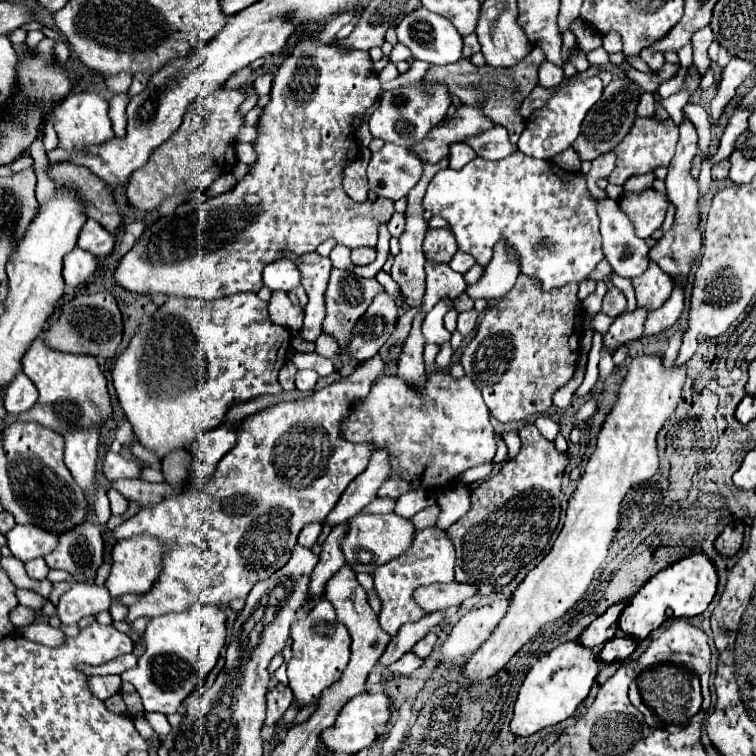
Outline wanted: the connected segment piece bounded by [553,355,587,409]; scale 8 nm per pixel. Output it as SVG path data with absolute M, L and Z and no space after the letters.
M579 355L577 361L577 369L573 373L573 377L569 379L569 383L561 387L553 396L553 405L565 409L572 400L574 392L583 383L583 375L585 375L585 365L587 365L587 355Z

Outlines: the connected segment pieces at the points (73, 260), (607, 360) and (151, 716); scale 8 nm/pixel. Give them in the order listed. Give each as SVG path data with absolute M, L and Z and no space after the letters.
M75 247L63 259L63 277L65 277L65 283L71 287L77 287L79 283L83 283L89 275L95 273L95 269L97 269L95 255L79 247Z
M601 351L601 359L598 365L599 377L608 377L612 373L614 367L615 364L613 359L611 359L611 355L609 355L607 351Z
M147 713L145 717L147 717L147 721L151 723L151 727L155 729L157 735L165 737L171 731L171 725L169 725L169 721L167 721L165 715L161 715L161 713Z

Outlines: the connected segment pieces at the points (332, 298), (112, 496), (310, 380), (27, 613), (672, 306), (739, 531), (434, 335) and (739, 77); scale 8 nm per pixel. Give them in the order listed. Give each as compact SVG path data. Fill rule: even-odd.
M333 269L331 271L331 279L325 291L325 319L323 319L323 333L331 335L341 349L347 349L351 339L353 339L353 327L357 323L357 319L367 311L367 307L371 305L373 297L377 293L381 293L383 287L379 285L377 279L363 279L359 275L355 275L353 271L345 271L345 269Z
M109 489L109 491L107 491L107 497L109 497L109 501L111 501L111 513L113 513L113 515L123 515L123 513L127 511L129 501L127 501L117 489Z
M303 369L303 371L297 371L297 377L295 377L295 387L299 391L311 391L317 383L317 373L311 371L311 369Z
M17 605L17 607L9 613L9 619L11 619L11 623L13 623L15 627L25 627L25 625L33 623L35 613L33 613L31 609L23 607L23 605Z
M677 285L677 287L673 287L671 299L667 299L667 303L661 309L651 311L647 315L647 321L643 327L643 337L659 335L659 333L667 331L669 327L673 327L679 321L681 313L683 313L683 289L681 289L681 285Z
M733 521L717 537L715 547L723 557L733 557L741 549L741 543L743 543L743 523L741 521Z
M443 299L439 301L429 313L427 313L427 319L425 319L425 325L423 325L423 335L429 343L445 343L451 339L451 333L443 327L443 315L453 307L453 301L451 299Z
M731 59L729 65L723 69L723 79L719 81L717 95L711 101L711 119L713 121L719 121L719 117L725 111L725 107L735 97L739 85L749 77L753 67L755 67L755 63L749 63L745 59Z

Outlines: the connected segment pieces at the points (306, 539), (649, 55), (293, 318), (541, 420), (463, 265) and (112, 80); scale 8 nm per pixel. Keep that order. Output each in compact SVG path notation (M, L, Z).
M309 523L309 525L305 525L305 527L301 529L301 533L299 533L299 537L297 537L297 543L299 543L301 547L309 547L309 549L311 549L311 547L315 545L319 533L321 533L321 525L319 525L319 523Z
M645 49L645 51L641 51L641 57L643 57L643 61L649 65L649 69L659 69L659 67L665 63L663 53L653 51L653 49Z
M275 291L271 297L271 303L269 303L269 315L271 315L273 323L279 323L295 333L295 331L301 331L301 327L303 327L305 311L301 307L293 305L287 299L287 293Z
M539 415L539 417L535 419L535 425L537 425L537 429L543 433L545 439L549 439L551 443L555 441L555 437L557 437L557 433L559 433L559 425L557 425L551 417Z
M457 251L455 253L455 259L449 263L451 267L453 267L453 271L457 271L457 273L467 273L473 265L475 265L475 259L473 257L469 257L467 253L463 253L463 251Z
M120 73L115 77L109 77L106 79L105 83L109 90L111 90L115 95L119 95L128 91L132 79L133 77L130 73Z

